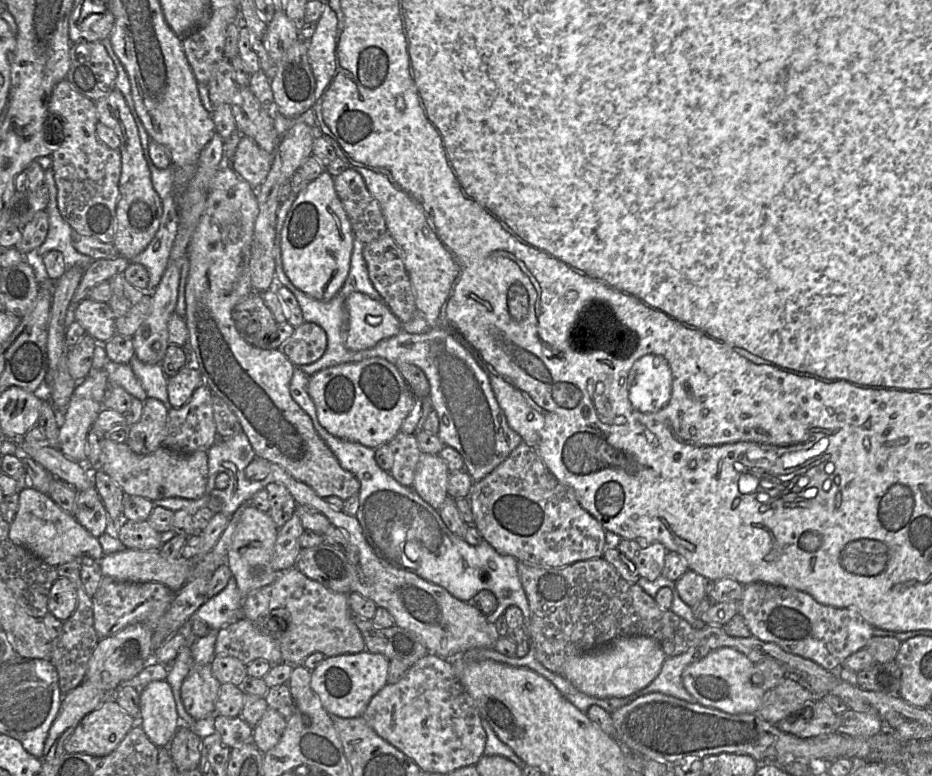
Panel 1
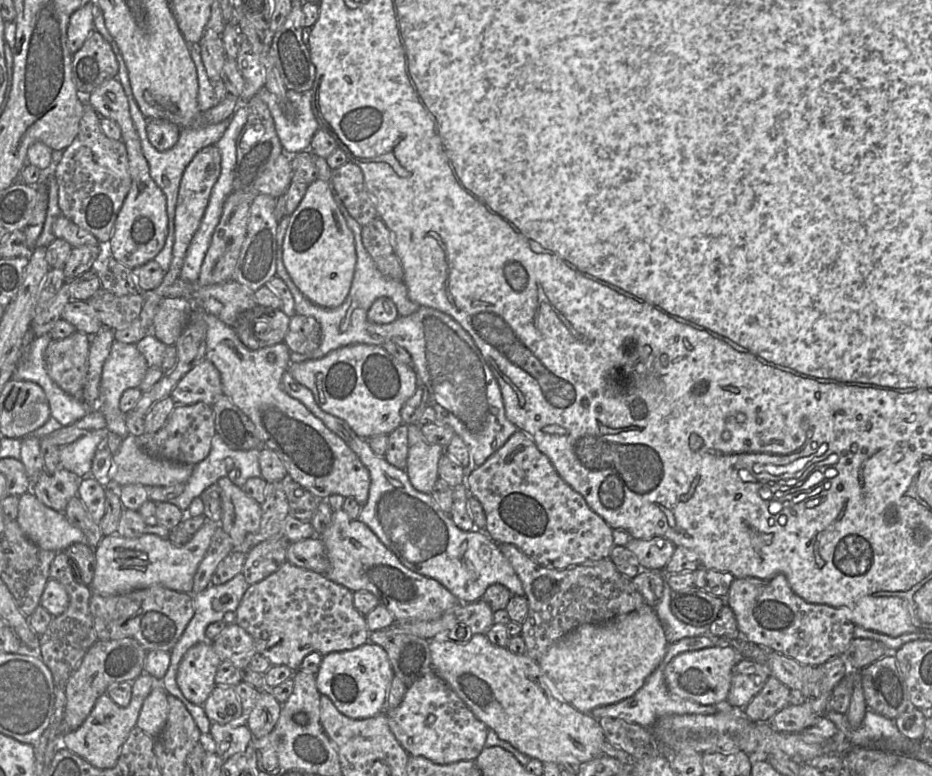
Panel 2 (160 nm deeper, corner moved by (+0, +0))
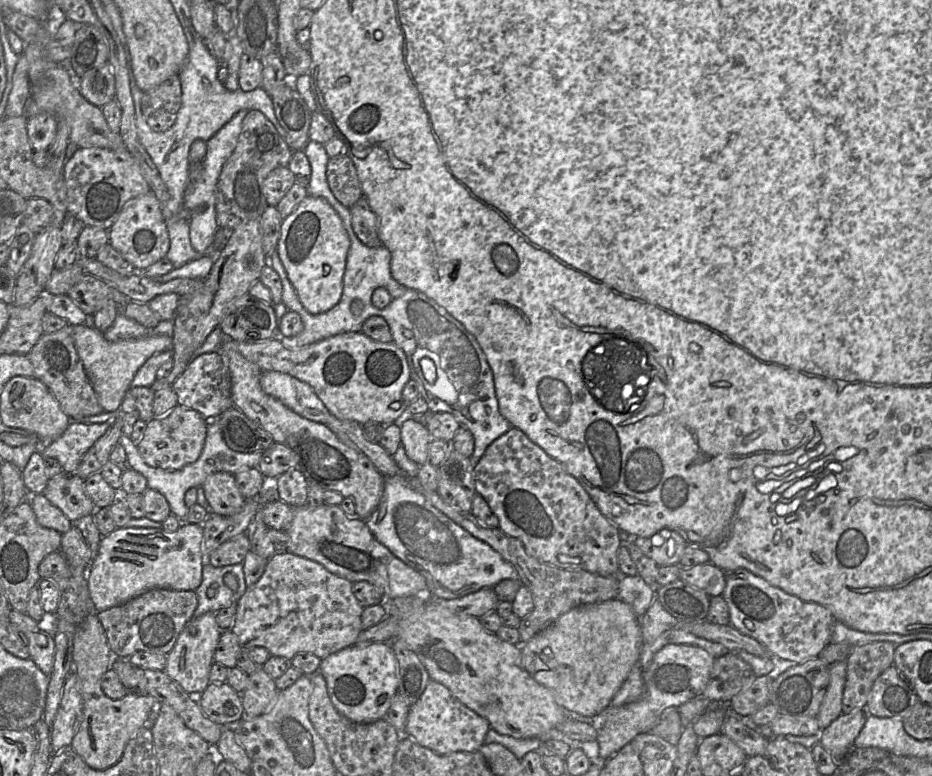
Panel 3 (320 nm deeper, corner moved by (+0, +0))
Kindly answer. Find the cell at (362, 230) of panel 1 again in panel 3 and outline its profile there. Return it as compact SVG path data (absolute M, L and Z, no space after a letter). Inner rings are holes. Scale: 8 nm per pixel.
M349 156L329 158L326 177L333 195L348 209L363 197L355 164Z

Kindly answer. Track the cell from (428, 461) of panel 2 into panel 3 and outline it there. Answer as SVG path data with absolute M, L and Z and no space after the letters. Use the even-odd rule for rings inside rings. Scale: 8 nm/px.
M400 417L396 424L401 430L401 444L410 460L418 465L429 462L431 436L426 426L412 418Z

